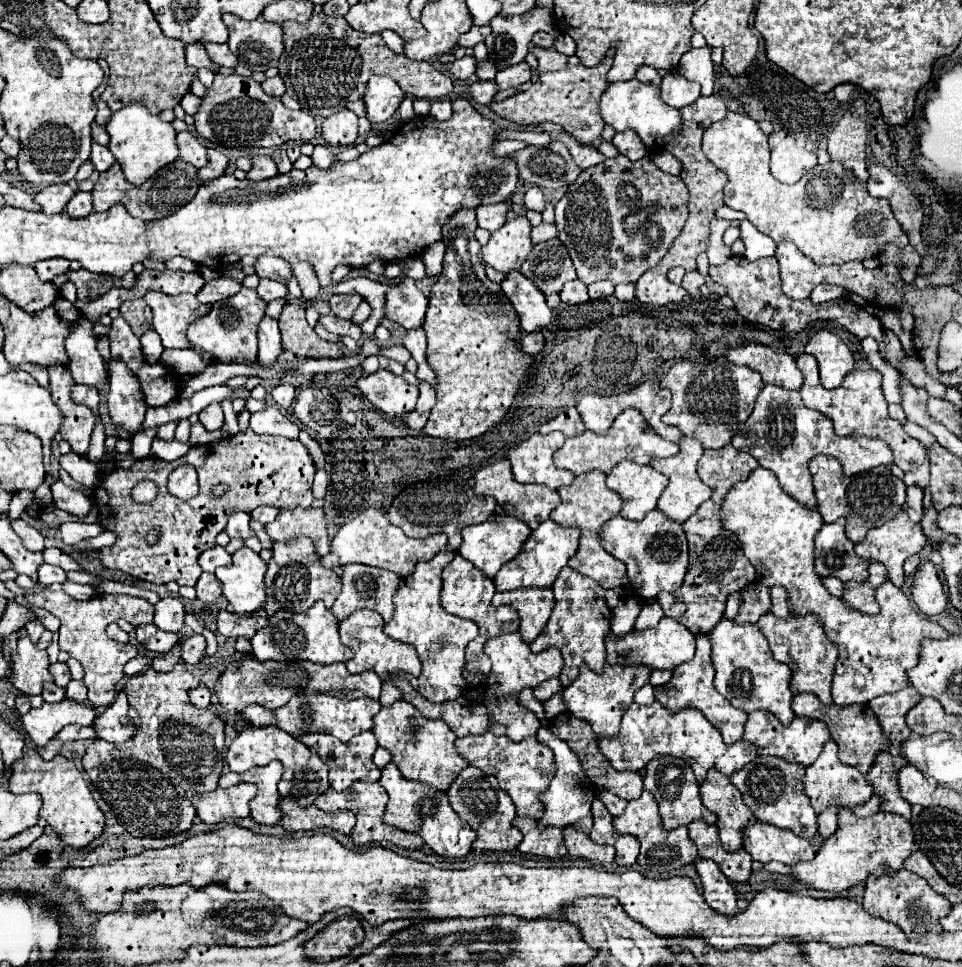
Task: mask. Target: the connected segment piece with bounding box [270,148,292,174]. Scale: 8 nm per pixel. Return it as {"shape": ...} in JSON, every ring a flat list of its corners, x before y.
{"shape":[[278,148,278,152,272,152,272,154,270,154,270,158,276,162,276,166,278,166,278,172,280,172,280,174,286,174,288,170,292,170,292,162,288,160,288,156,286,156,286,150,284,150,284,148]]}

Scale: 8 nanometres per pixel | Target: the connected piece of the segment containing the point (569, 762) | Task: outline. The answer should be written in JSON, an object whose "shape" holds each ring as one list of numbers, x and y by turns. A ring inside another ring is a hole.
{"shape":[[540,728,536,738,554,752,556,766,558,766,552,784,540,796,540,802,544,804,544,816,538,820,538,828,542,830,544,826,558,826,558,828,572,826,572,828,576,828,584,834,590,834,590,830,592,830,592,810,590,810,590,806,592,806,592,800,594,800,594,788,592,788,592,782,588,780,588,776,584,774,578,756,568,748,568,744,564,744,564,740,554,736,548,728]]}

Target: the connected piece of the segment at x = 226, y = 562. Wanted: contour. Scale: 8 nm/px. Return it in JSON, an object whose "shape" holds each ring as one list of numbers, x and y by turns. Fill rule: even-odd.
{"shape":[[214,546,210,550,204,550,200,554,198,562,200,562,200,566,202,566,204,572,214,572,220,566,230,566,232,558,230,558,230,554,222,546]]}

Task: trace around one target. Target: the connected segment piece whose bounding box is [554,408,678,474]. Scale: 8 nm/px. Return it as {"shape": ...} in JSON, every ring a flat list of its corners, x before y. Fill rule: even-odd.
{"shape":[[628,408,614,420,606,436,596,436,594,432,586,430,584,434,576,438,568,438,564,446,560,448,560,452,556,452,554,464,574,474,586,474,590,470,600,470,604,474,610,474,610,470,622,460,632,460,636,464,650,464,652,458,668,458,668,456,674,456,676,452,678,452,678,444,660,440,660,436,656,436,656,432,652,432,648,424,644,424,644,418,640,416,640,412,636,412,634,408]]}

